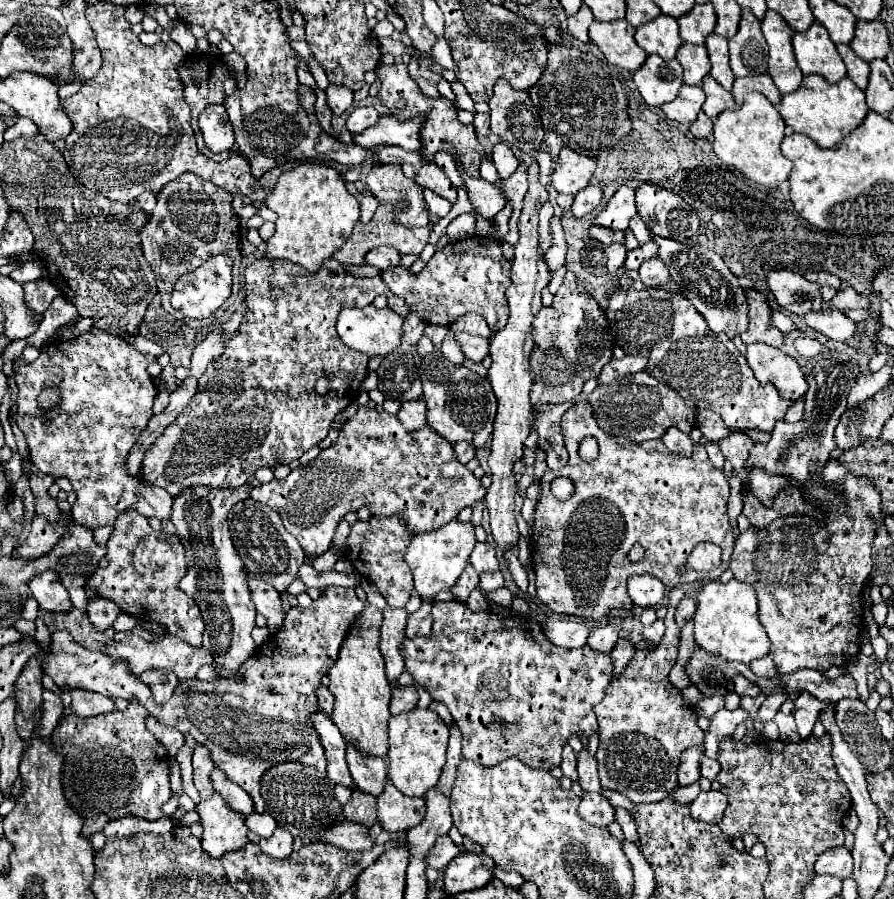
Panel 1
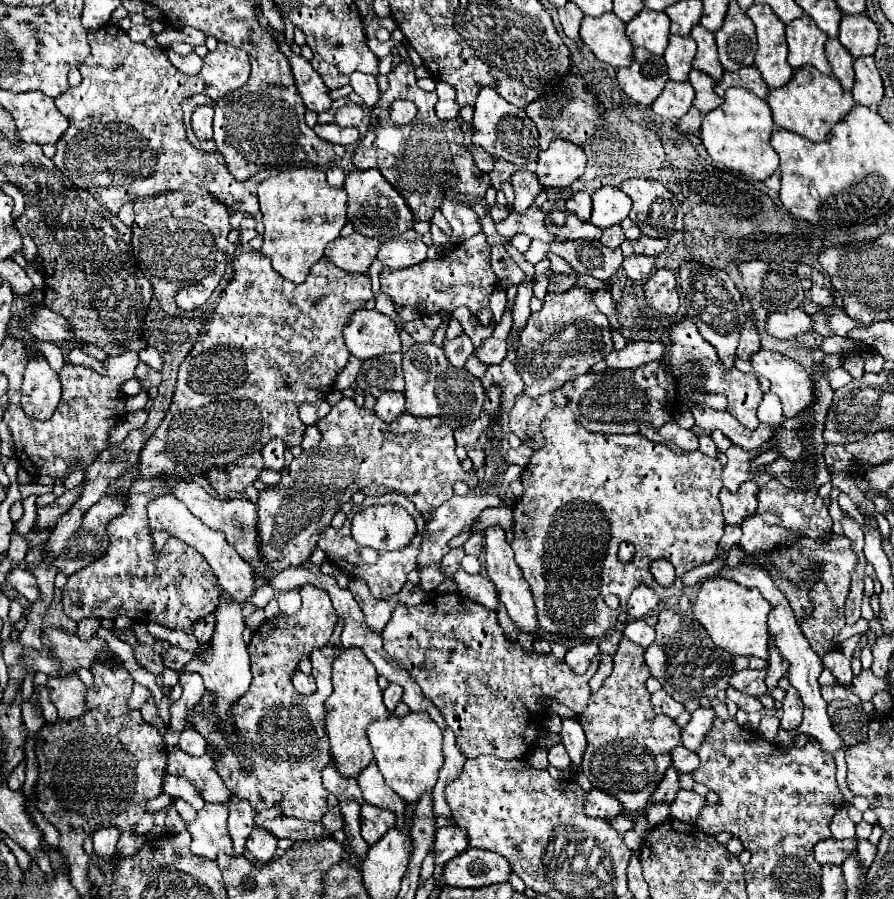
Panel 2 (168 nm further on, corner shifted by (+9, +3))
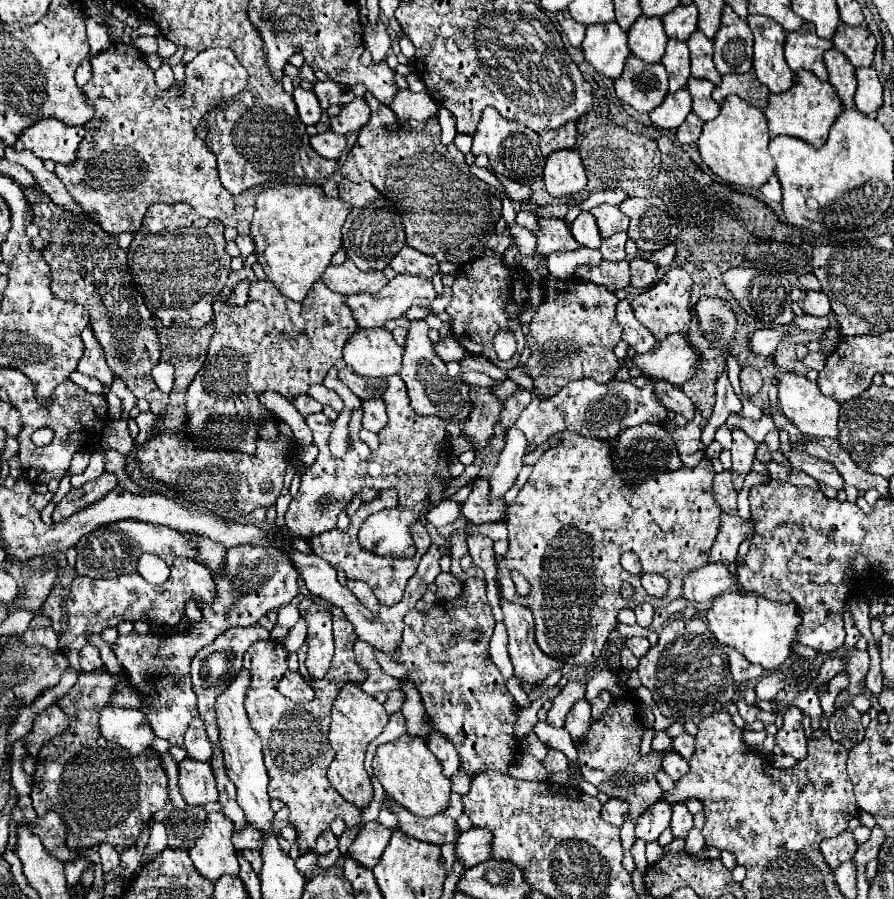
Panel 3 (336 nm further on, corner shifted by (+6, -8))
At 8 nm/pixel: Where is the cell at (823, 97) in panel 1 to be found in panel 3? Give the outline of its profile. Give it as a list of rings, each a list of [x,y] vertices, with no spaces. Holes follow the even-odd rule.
[[[803,69],[795,73],[795,83],[789,91],[769,95],[765,117],[767,117],[771,137],[791,135],[811,143],[813,147],[821,147],[827,141],[827,133],[841,111],[843,111],[843,105],[837,97],[837,91],[827,81],[821,81],[811,71]]]

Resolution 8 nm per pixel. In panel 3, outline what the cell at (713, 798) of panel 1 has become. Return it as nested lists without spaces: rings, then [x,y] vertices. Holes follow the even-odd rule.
[[[685,803],[673,805],[673,819],[671,819],[673,837],[685,837],[691,827],[693,827],[693,815],[685,807]]]

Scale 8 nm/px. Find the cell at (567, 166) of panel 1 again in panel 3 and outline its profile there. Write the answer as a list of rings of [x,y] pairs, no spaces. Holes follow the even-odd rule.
[[[573,149],[553,151],[547,157],[543,169],[543,181],[545,181],[545,189],[553,197],[565,197],[581,191],[587,183],[587,177],[579,153]]]

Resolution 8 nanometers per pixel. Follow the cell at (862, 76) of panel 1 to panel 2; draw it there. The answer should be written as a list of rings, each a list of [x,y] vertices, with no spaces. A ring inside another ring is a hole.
[[[828,40],[826,42],[826,58],[832,64],[832,72],[834,76],[840,80],[844,90],[852,90],[854,86],[854,58],[850,56],[850,52],[838,42],[838,40]]]

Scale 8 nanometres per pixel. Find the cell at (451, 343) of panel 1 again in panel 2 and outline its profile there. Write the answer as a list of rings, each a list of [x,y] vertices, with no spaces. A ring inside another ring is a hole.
[[[460,334],[454,340],[444,338],[444,354],[446,354],[446,358],[448,358],[448,362],[452,366],[464,368],[464,362],[468,360],[470,352],[472,352],[472,342],[470,342],[470,338],[466,334]]]

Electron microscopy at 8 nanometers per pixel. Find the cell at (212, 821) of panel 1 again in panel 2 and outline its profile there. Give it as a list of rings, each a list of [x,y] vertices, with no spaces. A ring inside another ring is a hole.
[[[204,804],[196,818],[186,824],[192,834],[192,854],[216,860],[218,852],[234,854],[232,838],[228,834],[228,806],[226,804]]]

